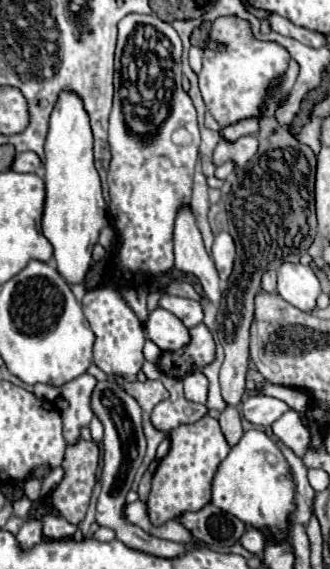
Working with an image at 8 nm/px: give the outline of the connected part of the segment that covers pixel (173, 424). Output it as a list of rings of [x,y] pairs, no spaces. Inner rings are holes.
[[[162,376],[160,380],[166,386],[166,390],[170,392],[170,398],[160,402],[152,410],[150,420],[152,420],[156,430],[170,434],[180,424],[198,422],[202,416],[208,414],[206,404],[196,404],[196,402],[190,402],[190,400],[184,398],[182,380],[176,380],[176,378],[170,378],[170,376]]]

